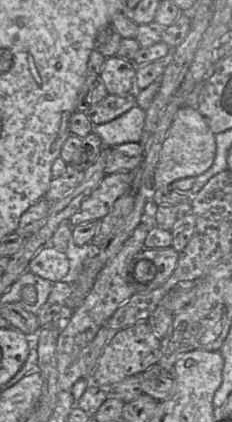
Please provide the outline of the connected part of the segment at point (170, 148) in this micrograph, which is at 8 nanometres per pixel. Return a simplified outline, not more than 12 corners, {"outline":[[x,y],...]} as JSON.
{"outline":[[182,106],[162,145],[153,189],[197,177],[216,156],[215,134]]}

